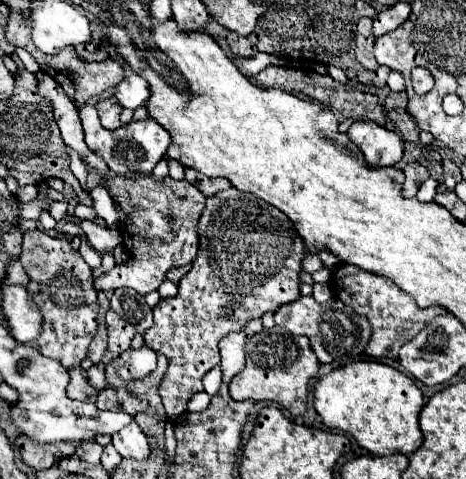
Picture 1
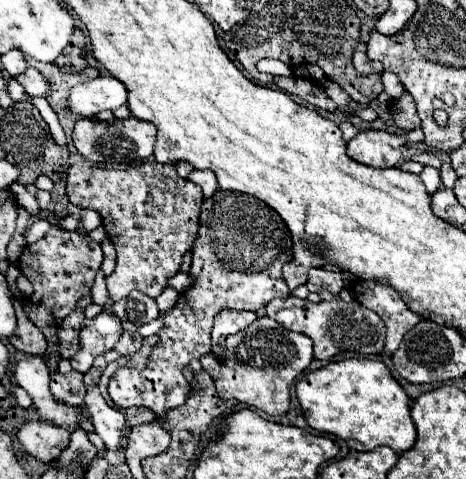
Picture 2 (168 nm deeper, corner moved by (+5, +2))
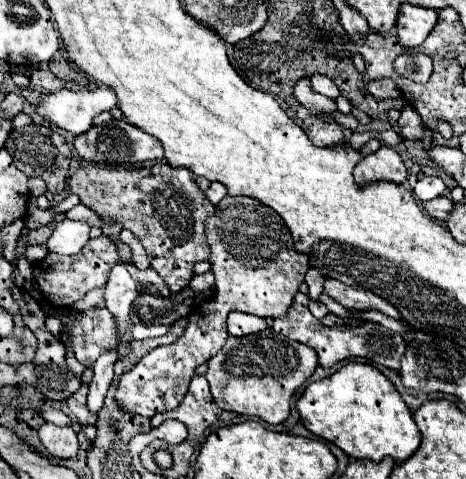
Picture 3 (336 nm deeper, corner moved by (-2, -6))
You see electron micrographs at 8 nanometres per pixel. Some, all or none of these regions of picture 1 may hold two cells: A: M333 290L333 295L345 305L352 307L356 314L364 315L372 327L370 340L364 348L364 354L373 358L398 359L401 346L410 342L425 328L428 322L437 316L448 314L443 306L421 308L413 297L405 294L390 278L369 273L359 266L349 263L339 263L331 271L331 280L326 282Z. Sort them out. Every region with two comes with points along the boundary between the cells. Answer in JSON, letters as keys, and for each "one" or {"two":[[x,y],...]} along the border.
{"A":"one"}

